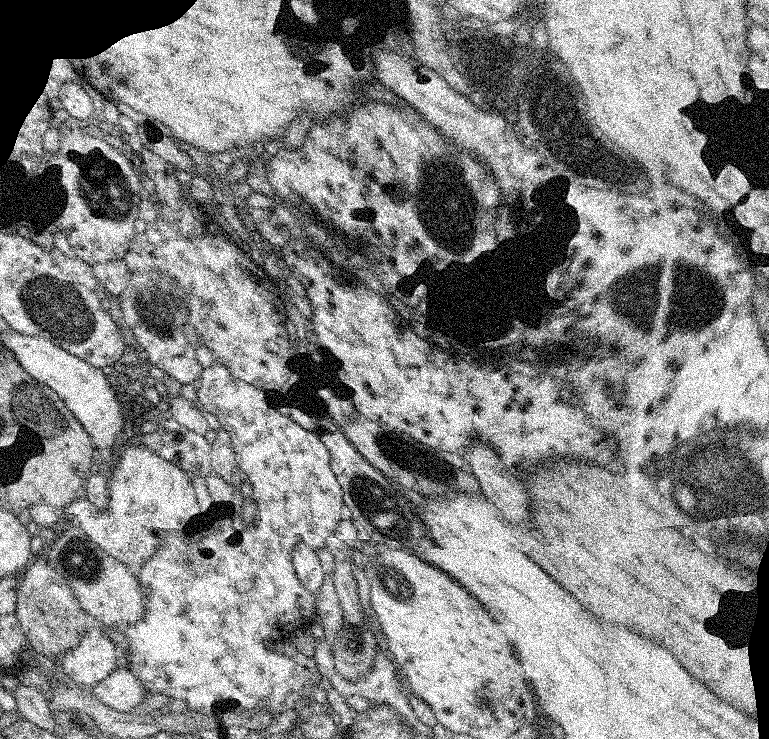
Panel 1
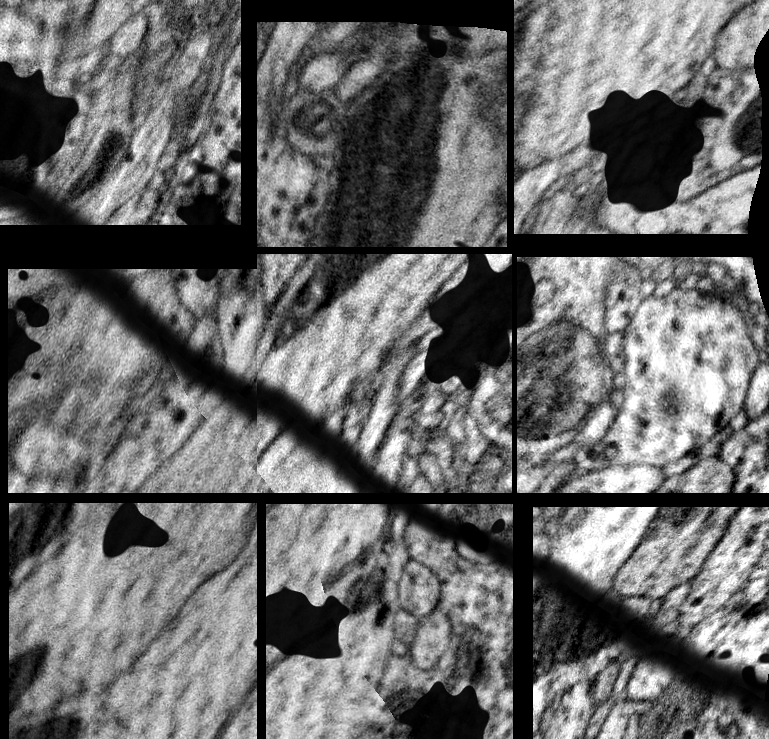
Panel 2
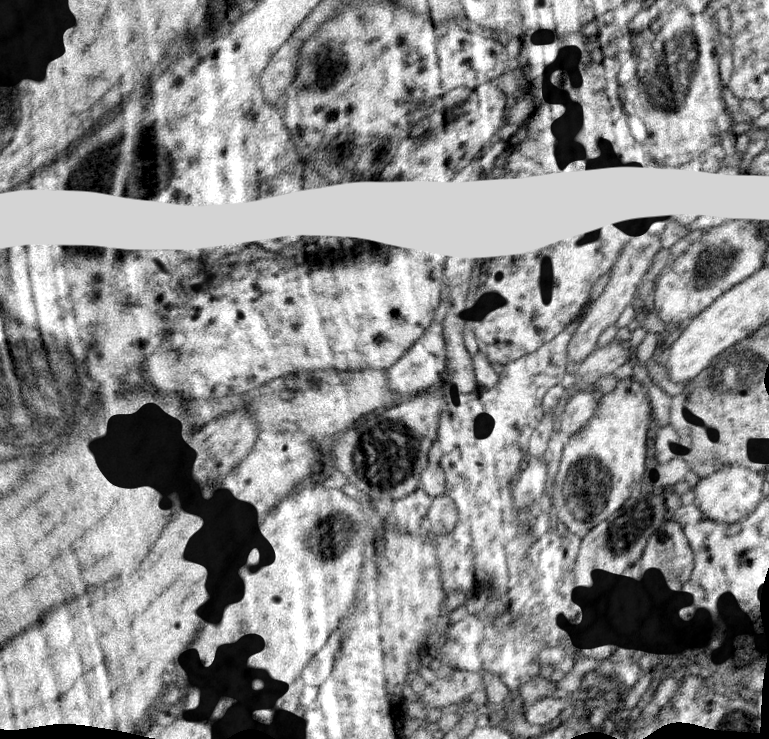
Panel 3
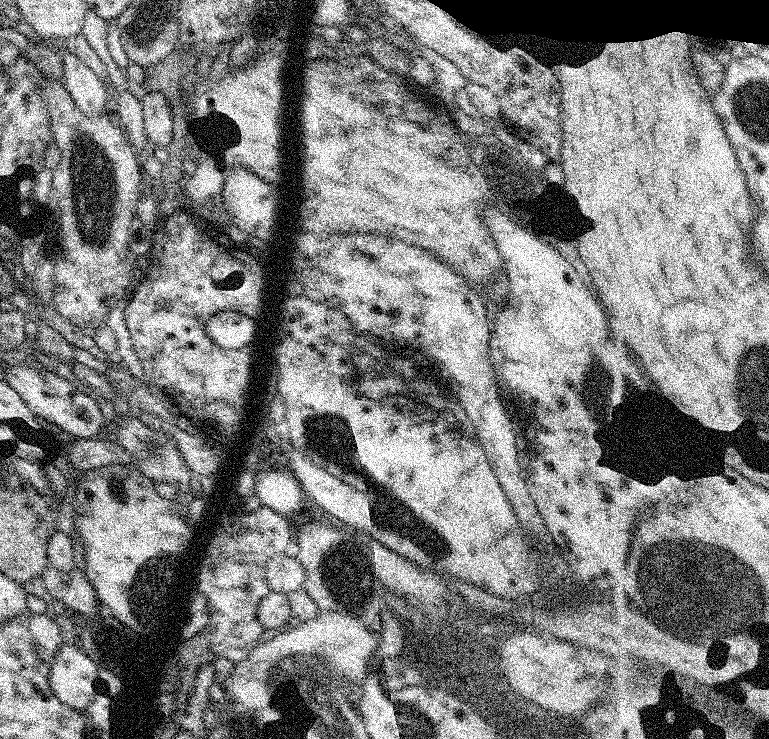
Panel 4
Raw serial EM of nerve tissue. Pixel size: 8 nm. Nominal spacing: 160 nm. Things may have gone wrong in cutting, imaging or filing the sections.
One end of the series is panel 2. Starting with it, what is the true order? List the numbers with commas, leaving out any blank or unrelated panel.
2, 1, 3, 4

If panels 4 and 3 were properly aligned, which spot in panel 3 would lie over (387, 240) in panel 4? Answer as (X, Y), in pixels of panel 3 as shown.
(374, 34)

